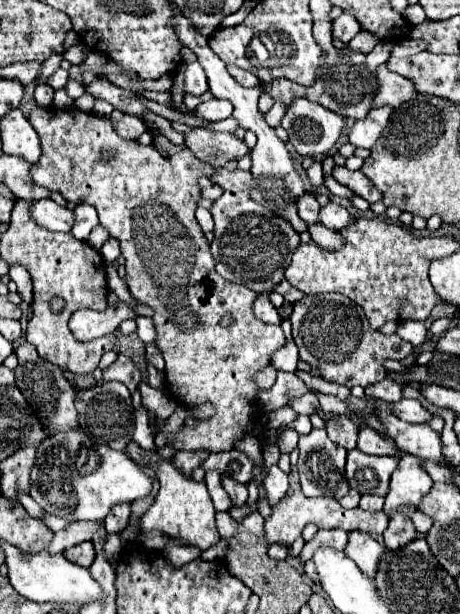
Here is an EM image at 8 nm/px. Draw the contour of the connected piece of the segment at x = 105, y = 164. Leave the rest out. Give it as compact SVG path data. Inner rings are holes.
M34 107L28 115L30 125L36 129L40 137L40 161L30 167L32 181L50 191L58 191L66 201L74 203L90 203L96 207L100 225L104 225L112 237L120 241L122 255L126 259L126 285L132 297L154 311L154 327L158 333L158 349L166 361L166 383L170 393L188 407L196 407L202 403L216 405L216 415L208 421L198 421L198 427L182 427L176 435L170 437L168 445L176 445L178 449L208 449L208 451L228 451L234 447L238 437L244 437L244 425L254 423L256 409L256 385L254 375L270 365L270 357L274 351L284 347L286 337L280 325L268 325L254 317L252 303L256 293L248 287L236 285L220 277L214 269L214 259L210 255L210 243L206 241L194 211L200 201L200 177L212 177L212 165L200 161L192 151L182 149L172 157L162 157L154 145L142 145L138 141L122 139L108 117L100 117L96 113L86 113L76 107L56 109L56 107ZM102 151L110 151L112 159L102 161ZM224 315L232 315L236 321L230 327L222 327L220 319Z

